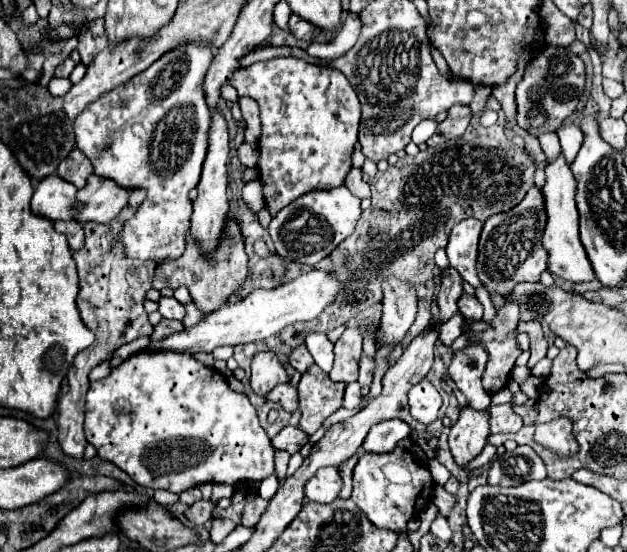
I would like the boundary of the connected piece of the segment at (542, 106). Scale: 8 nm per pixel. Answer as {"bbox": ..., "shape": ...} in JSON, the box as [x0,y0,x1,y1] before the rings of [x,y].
{"bbox":[516,46,584,136],"shape":[[[546,46],[540,50],[524,70],[522,82],[516,86],[516,106],[518,106],[518,126],[528,134],[538,136],[544,132],[556,132],[560,124],[574,112],[580,94],[584,92],[584,64],[582,60],[566,48]]]}

